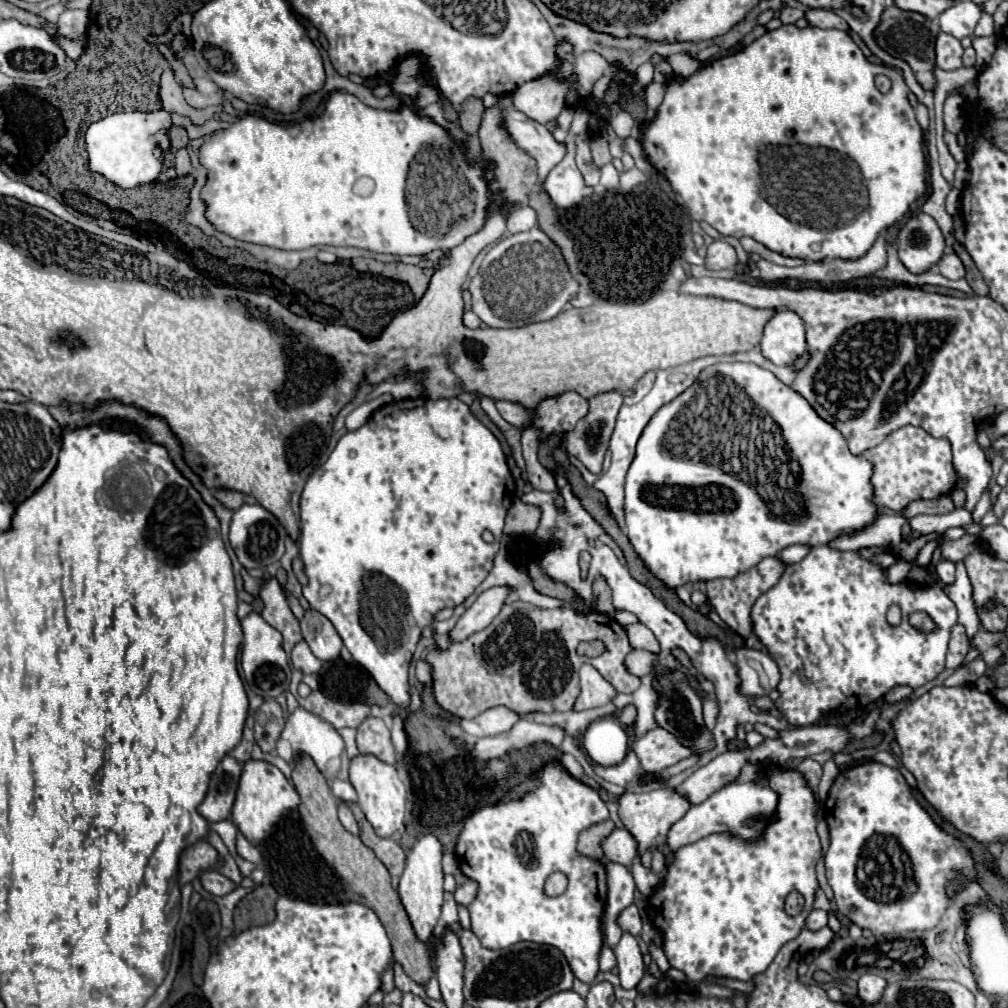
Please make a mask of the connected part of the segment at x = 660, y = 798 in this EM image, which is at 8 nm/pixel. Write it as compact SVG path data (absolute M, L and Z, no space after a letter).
M654 789L648 793L628 793L626 791L620 795L618 803L620 803L620 819L624 827L638 841L640 853L644 853L652 845L666 843L672 823L682 819L686 811L692 807L692 803L688 803L688 799L684 799L684 795L680 795L676 789Z

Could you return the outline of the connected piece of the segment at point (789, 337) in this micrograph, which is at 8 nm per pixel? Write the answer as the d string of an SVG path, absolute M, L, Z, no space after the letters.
M788 309L776 311L762 335L762 355L774 365L792 365L806 351L804 321Z

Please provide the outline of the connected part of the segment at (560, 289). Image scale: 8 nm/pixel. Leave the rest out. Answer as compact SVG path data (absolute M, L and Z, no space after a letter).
M532 227L526 233L508 235L494 243L484 257L478 275L470 281L468 291L472 293L472 311L482 319L482 323L488 327L522 327L556 317L564 309L564 303L570 301L570 295L576 295L578 283L572 279L560 249L538 227Z

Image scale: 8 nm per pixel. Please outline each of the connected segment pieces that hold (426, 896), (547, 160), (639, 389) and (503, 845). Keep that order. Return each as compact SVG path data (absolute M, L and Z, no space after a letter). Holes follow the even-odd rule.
M426 833L406 851L406 865L400 877L398 893L406 907L406 913L412 921L412 927L420 941L426 941L432 935L434 925L440 917L442 895L444 895L444 871L442 871L442 841L434 833Z
M514 107L502 111L502 127L508 131L516 147L520 147L520 151L536 159L540 183L546 179L548 171L562 161L566 151L564 143L556 143L552 133L544 125L528 119L524 113L516 111Z
M648 371L638 383L636 383L636 387L634 387L634 395L632 397L626 397L624 399L624 403L638 403L650 389L652 389L652 383L654 383L654 371Z
M558 761L546 763L538 771L540 786L528 793L524 799L500 801L492 807L484 807L466 819L462 829L462 839L456 843L456 859L460 871L478 883L478 895L470 903L472 933L488 949L506 949L520 941L532 941L540 945L556 947L566 959L576 979L582 983L592 983L598 973L598 957L602 949L602 913L606 907L606 871L598 859L590 859L578 853L578 835L608 819L608 807L600 793L582 781L572 779ZM562 871L568 877L568 887L558 897L548 897L544 893L544 881L550 873Z

